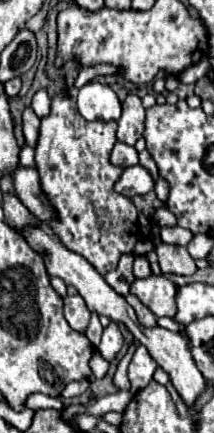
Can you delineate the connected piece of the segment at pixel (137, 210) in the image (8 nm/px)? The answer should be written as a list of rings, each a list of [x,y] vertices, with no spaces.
[[[64,94],[64,96],[56,96],[56,98],[52,100],[50,116],[42,120],[40,136],[38,136],[38,144],[36,144],[36,170],[38,170],[38,174],[40,174],[40,184],[42,184],[44,194],[46,194],[48,200],[52,202],[52,206],[58,210],[58,218],[52,220],[52,222],[48,224],[48,228],[60,238],[60,242],[62,242],[66,248],[70,248],[70,250],[76,252],[76,254],[82,254],[82,256],[84,256],[84,258],[86,258],[86,260],[88,260],[88,262],[90,262],[90,264],[92,264],[102,276],[118,266],[118,258],[120,258],[120,254],[124,254],[124,252],[132,252],[132,248],[134,248],[134,244],[136,244],[138,240],[150,238],[152,214],[154,214],[154,210],[156,210],[158,206],[162,206],[162,202],[156,198],[154,192],[150,192],[150,194],[146,194],[146,196],[124,198],[124,196],[120,196],[120,194],[116,194],[116,192],[112,190],[112,184],[118,180],[118,176],[120,176],[120,172],[122,172],[122,168],[110,164],[110,150],[112,150],[112,146],[116,144],[116,126],[118,126],[116,122],[100,122],[100,120],[96,120],[96,122],[88,122],[88,120],[84,120],[84,118],[78,114],[78,110],[76,110],[76,102],[72,102],[72,100]]]

